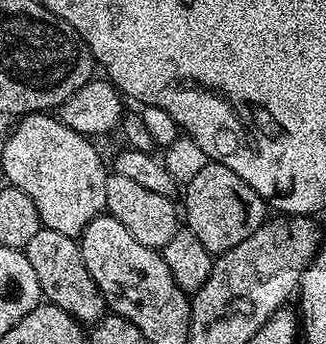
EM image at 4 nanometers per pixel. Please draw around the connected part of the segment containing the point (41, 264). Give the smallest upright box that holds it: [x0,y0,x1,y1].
[25,229,108,327]

